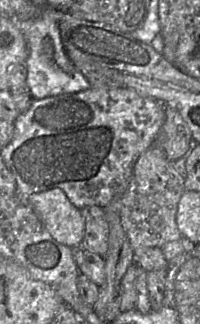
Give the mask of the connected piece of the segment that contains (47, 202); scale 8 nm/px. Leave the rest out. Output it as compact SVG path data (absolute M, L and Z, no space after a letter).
M52 188L31 194L27 202L37 214L46 230L57 242L70 248L81 243L85 233L85 222L82 211L72 204L61 189Z

